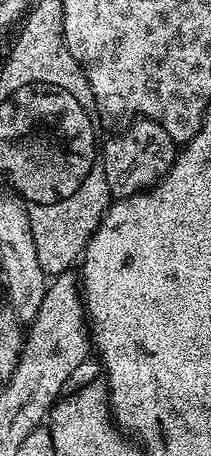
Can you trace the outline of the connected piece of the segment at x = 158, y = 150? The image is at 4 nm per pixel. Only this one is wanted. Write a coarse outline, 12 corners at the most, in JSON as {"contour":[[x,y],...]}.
{"contour":[[136,119],[101,146],[109,196],[158,185],[178,147],[156,121]]}

